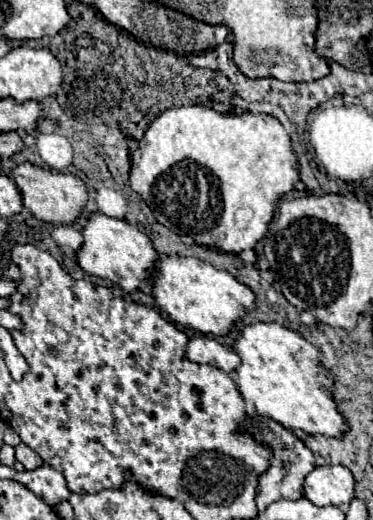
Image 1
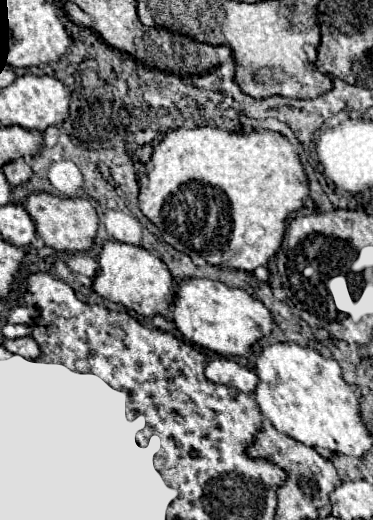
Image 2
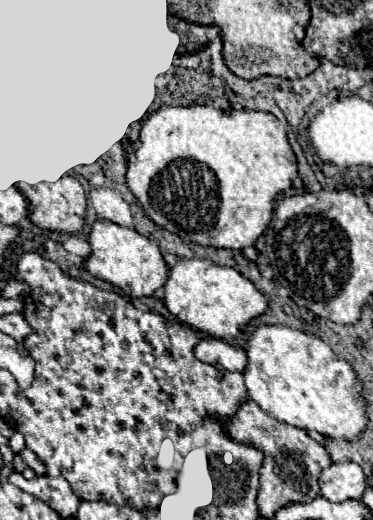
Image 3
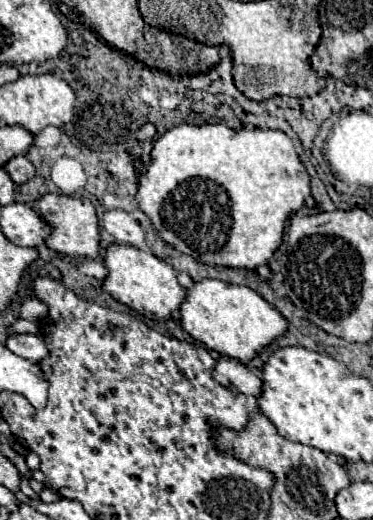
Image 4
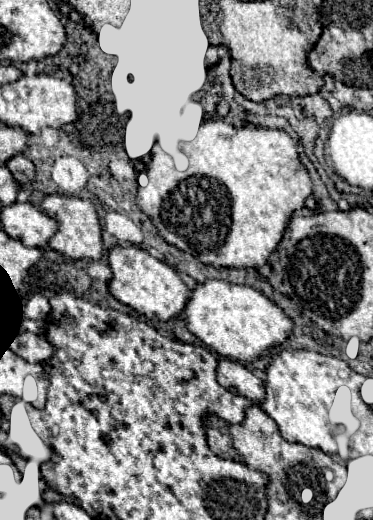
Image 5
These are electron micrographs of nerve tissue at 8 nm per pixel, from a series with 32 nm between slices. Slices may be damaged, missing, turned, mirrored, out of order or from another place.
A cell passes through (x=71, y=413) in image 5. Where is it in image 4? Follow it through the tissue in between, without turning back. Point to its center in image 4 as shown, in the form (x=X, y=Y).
(x=127, y=430)

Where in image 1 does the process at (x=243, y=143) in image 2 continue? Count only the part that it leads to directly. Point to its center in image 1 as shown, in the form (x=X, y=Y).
(x=216, y=178)

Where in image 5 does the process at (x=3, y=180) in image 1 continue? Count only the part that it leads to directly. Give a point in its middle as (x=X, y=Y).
(x=26, y=223)

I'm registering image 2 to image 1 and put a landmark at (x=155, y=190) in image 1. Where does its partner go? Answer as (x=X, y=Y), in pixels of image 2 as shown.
(x=165, y=213)

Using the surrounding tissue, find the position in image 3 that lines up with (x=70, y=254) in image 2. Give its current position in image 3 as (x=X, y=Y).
(x=58, y=232)

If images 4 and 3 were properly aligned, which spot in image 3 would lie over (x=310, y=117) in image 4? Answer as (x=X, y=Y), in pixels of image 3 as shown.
(x=299, y=97)

